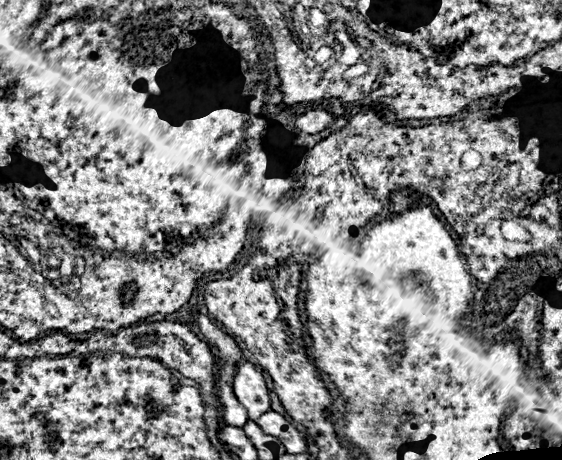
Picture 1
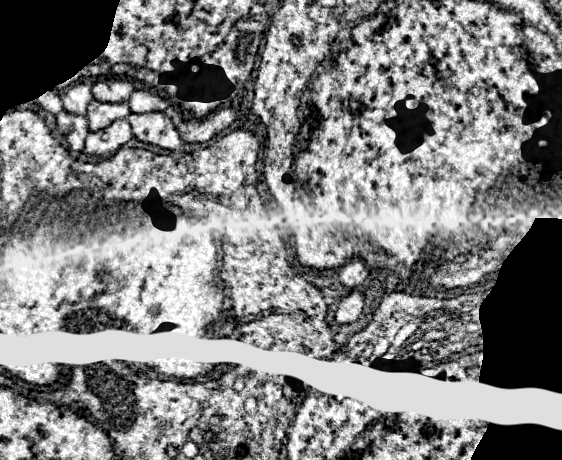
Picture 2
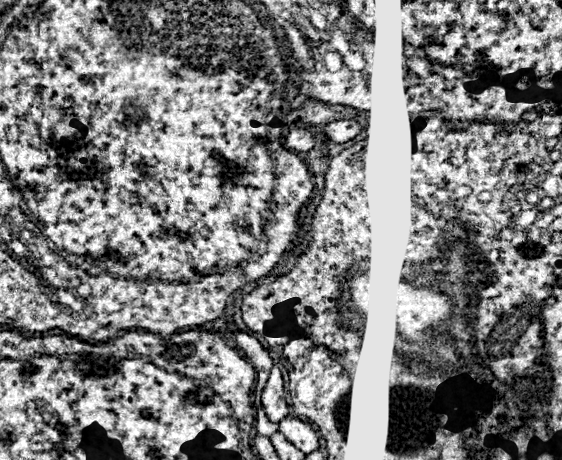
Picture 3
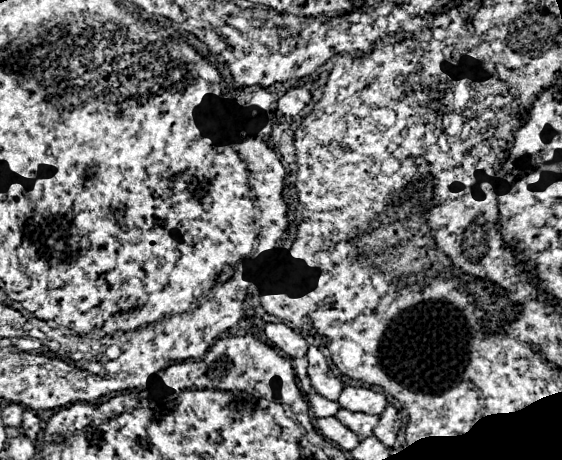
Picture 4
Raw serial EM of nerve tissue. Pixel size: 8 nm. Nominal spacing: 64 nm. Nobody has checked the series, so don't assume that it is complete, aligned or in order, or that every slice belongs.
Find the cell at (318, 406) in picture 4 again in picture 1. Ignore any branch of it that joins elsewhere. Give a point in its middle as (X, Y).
(233, 414)

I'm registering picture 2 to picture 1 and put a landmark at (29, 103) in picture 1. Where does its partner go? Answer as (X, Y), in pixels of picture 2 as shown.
(509, 65)

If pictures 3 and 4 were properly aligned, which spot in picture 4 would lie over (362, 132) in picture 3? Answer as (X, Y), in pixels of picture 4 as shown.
(308, 96)

